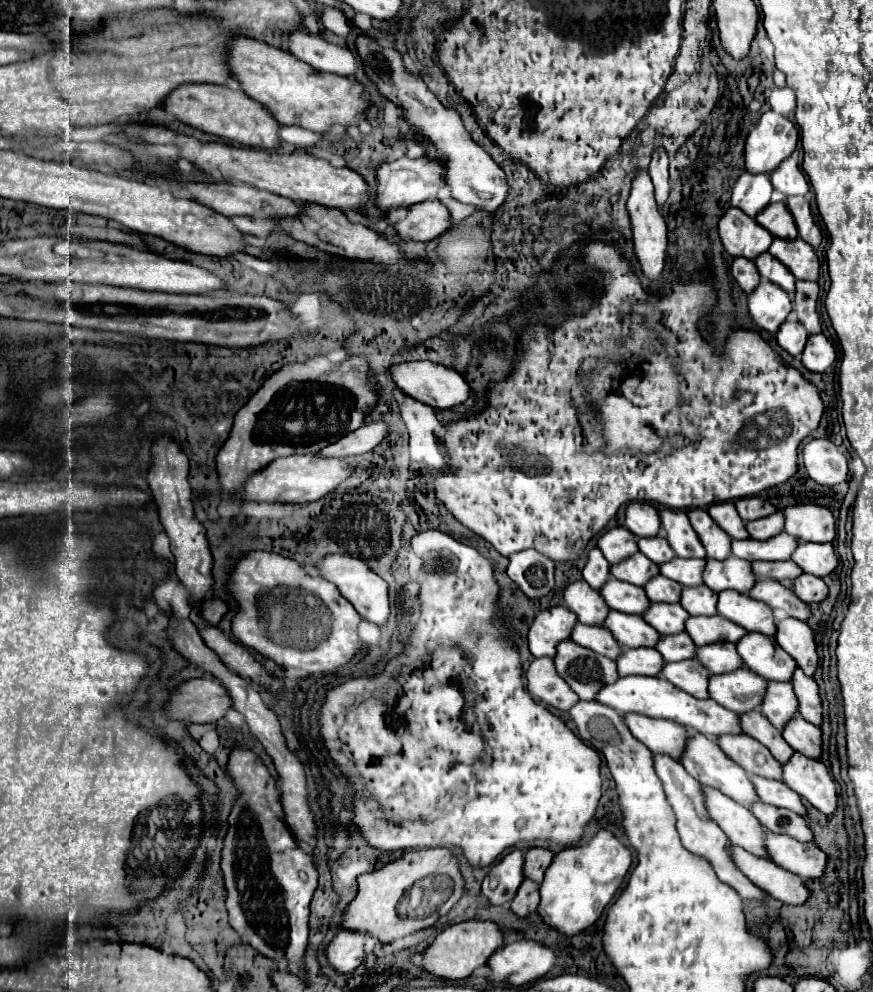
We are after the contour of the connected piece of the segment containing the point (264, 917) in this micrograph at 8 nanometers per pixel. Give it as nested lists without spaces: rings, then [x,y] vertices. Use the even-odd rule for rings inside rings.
[[[236,748],[230,754],[226,770],[238,788],[236,802],[228,816],[220,860],[228,890],[226,908],[230,926],[242,942],[304,976],[302,956],[308,942],[308,906],[318,884],[314,858],[296,844],[292,830],[284,822],[278,784],[260,758]]]

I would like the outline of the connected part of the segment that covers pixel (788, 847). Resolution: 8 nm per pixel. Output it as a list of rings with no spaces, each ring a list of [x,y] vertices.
[[[768,832],[766,848],[778,866],[804,880],[818,880],[824,876],[828,856],[814,842],[798,842],[790,836]]]

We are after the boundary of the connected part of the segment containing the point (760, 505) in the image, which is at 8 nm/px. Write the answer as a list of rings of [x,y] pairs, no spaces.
[[[756,496],[752,498],[740,498],[736,500],[736,508],[738,508],[738,514],[744,522],[750,522],[750,520],[758,520],[758,518],[764,518],[764,516],[770,516],[776,512],[776,508],[766,502],[766,500],[760,500]]]

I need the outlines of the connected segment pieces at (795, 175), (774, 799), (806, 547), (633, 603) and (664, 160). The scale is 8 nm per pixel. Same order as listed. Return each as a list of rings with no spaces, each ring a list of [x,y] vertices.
[[[790,156],[788,160],[784,160],[772,174],[772,186],[782,192],[784,196],[806,196],[810,186],[806,176],[800,172],[798,162],[794,156]]]
[[[750,776],[758,796],[762,802],[766,804],[772,804],[772,806],[778,806],[778,808],[786,808],[786,810],[792,810],[800,816],[808,816],[806,812],[806,806],[802,804],[802,798],[790,790],[784,782],[776,782],[776,780],[768,780],[768,778],[758,778],[758,776]]]
[[[800,542],[796,552],[792,554],[792,560],[808,574],[824,578],[838,566],[838,556],[834,552],[832,542],[824,544],[812,544],[812,542]]]
[[[610,578],[604,584],[604,588],[600,590],[600,594],[612,610],[626,612],[626,614],[638,614],[640,616],[650,606],[650,600],[648,600],[644,588],[628,584],[628,582],[620,582],[616,578]]]
[[[654,148],[652,160],[648,166],[648,174],[652,176],[654,188],[656,188],[656,202],[662,206],[668,198],[670,186],[668,186],[668,154],[664,148]]]

